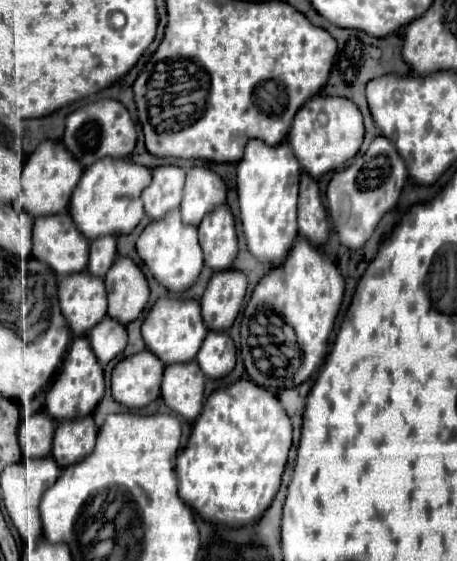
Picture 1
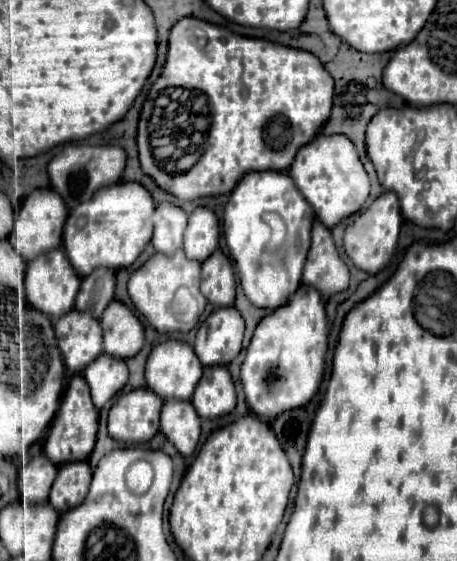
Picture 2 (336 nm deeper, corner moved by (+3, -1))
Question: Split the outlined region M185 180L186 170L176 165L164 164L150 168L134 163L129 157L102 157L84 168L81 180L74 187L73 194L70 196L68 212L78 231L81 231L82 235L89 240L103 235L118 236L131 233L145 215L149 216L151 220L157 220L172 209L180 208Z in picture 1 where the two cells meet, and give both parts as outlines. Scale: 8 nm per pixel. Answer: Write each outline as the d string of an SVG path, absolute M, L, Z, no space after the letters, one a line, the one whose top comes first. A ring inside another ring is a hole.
M102 157L84 168L81 180L70 196L68 212L78 231L92 240L103 235L131 233L143 220L141 193L152 181L152 168L134 163L129 157Z
M164 164L152 168L152 181L141 193L144 214L157 220L180 208L185 180L186 170L179 166Z

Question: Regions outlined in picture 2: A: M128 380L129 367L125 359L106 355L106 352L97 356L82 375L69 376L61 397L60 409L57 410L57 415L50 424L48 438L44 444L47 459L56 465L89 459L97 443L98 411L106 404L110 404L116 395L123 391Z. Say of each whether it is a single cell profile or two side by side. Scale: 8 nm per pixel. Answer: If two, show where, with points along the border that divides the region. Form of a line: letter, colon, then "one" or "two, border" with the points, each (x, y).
A: two, border (82, 374), (89, 388), (90, 399), (98, 409)

